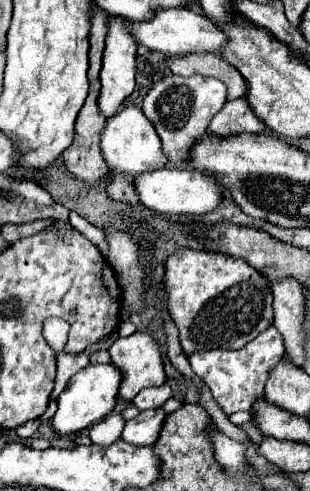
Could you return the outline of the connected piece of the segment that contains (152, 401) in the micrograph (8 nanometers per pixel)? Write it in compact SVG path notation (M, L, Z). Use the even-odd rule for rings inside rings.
M164 383L162 387L148 387L142 389L136 399L132 401L132 405L138 407L138 411L148 411L148 409L158 409L164 405L166 399L172 397L172 389L168 383Z

